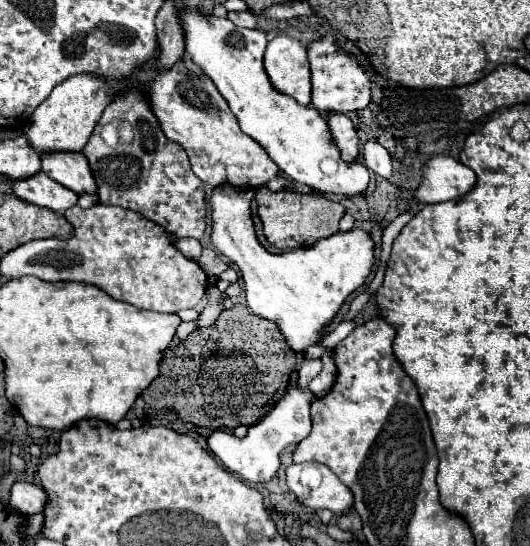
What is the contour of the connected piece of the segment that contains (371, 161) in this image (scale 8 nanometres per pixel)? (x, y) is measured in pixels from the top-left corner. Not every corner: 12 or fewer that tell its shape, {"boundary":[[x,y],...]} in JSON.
{"boundary":[[378,142],[364,144],[364,164],[374,174],[392,174],[390,154]]}

